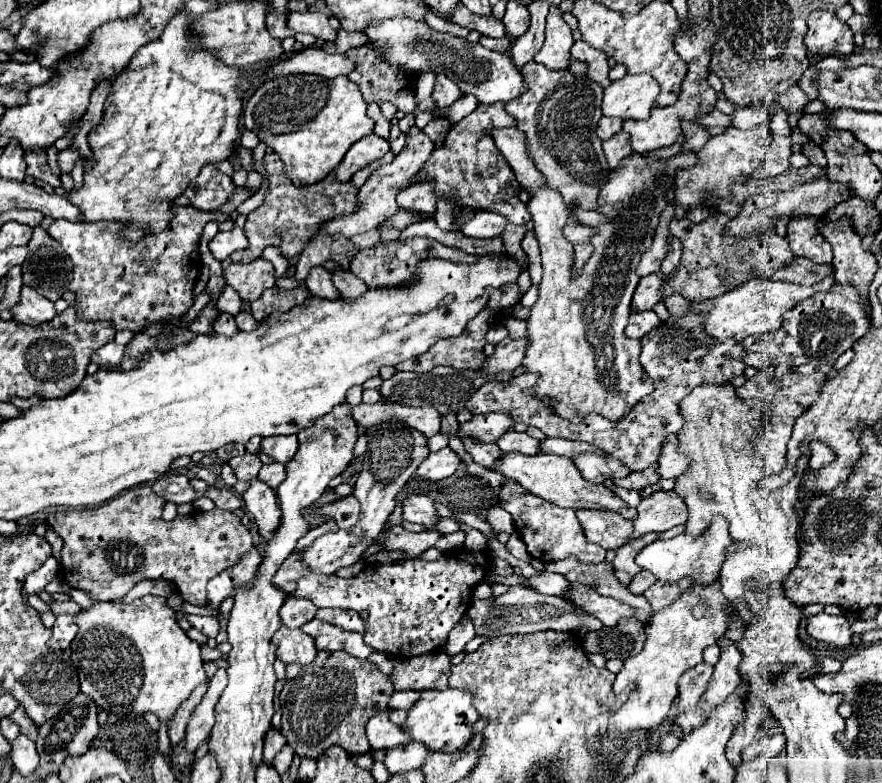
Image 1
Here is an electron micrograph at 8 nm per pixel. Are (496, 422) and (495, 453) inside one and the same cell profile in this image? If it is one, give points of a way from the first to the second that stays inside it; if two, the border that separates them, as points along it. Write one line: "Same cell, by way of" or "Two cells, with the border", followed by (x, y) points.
Two cells, with the border (461, 437), (471, 436), (474, 437), (477, 441), (482, 441), (485, 443), (496, 442)

